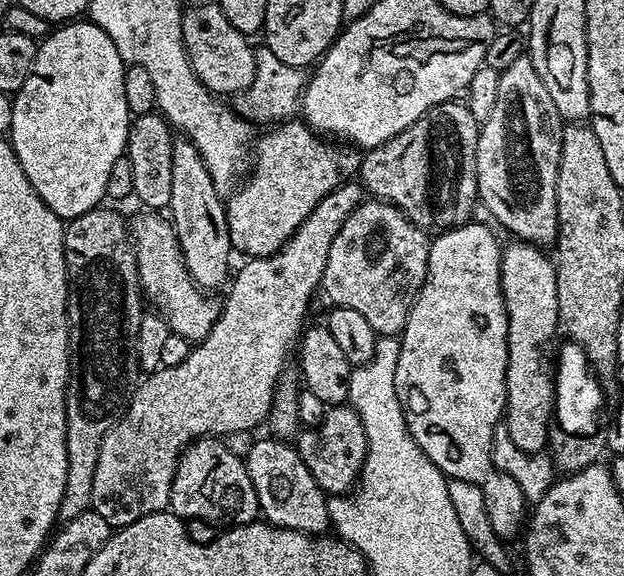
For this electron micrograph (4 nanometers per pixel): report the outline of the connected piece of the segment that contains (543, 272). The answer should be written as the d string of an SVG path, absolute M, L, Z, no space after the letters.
M514 241L511 242L511 244L512 245L510 248L507 246L502 252L502 296L506 302L506 316L508 317L508 369L506 370L506 409L504 412L504 425L508 429L508 433L512 437L512 441L518 448L527 453L538 453L543 450L542 446L544 446L546 443L546 434L548 434L550 431L550 419L552 420L552 416L554 415L554 396L556 394L556 343L554 347L554 338L556 338L557 335L560 335L560 328L558 325L558 293L556 291L556 263L551 256L550 259L548 256L546 256L547 252L543 250L543 248L536 247L533 243Z

